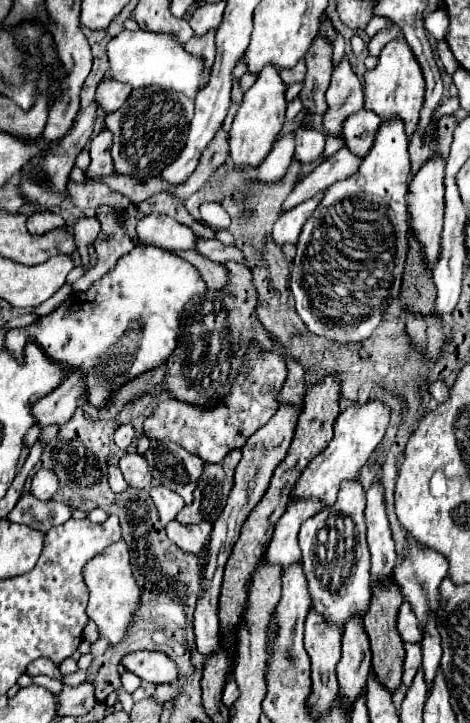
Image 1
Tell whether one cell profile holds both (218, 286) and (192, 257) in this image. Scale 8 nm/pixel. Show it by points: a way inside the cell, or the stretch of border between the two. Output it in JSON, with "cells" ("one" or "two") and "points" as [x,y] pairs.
{"cells":"one","points":[[211,268]]}

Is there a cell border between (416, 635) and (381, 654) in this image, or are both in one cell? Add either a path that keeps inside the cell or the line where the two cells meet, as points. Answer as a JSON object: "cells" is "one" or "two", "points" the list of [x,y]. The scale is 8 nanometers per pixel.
{"cells":"two","points":[[405,601],[402,602],[402,605],[400,606],[400,611],[398,612],[397,619],[397,629],[399,635],[401,636],[401,639],[405,643]]}

